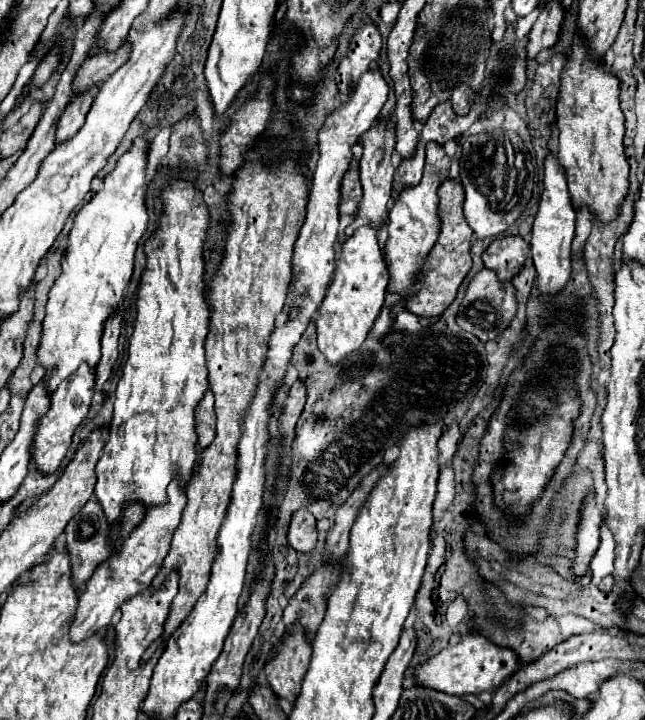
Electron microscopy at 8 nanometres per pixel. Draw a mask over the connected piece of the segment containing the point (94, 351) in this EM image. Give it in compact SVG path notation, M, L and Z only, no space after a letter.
M144 136L136 138L132 142L132 148L116 162L116 168L110 174L106 174L104 188L98 190L74 218L74 226L68 236L66 256L62 260L62 274L48 294L46 318L42 322L42 340L38 346L38 362L44 366L46 372L52 370L50 382L46 386L48 392L54 392L58 384L66 380L72 372L76 372L82 362L90 366L98 364L96 366L98 392L110 378L112 366L118 358L118 338L124 318L124 310L118 306L124 298L124 288L132 278L138 242L144 236L150 220L146 210L148 150L150 142Z

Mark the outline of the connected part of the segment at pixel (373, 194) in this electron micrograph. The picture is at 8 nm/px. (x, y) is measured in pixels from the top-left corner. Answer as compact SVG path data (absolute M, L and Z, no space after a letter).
M378 122L362 136L362 144L364 144L364 154L360 160L360 182L364 188L364 196L354 222L346 228L346 234L342 236L340 242L348 240L354 234L354 230L358 230L360 226L370 226L378 230L388 224L388 200L392 198L392 174L394 174L394 168L390 164L390 156L394 150L394 130L388 130L384 122Z

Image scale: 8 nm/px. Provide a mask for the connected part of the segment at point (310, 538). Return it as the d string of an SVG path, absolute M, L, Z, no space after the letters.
M306 510L294 512L288 528L288 544L298 552L310 552L314 550L316 540L318 540L316 518Z

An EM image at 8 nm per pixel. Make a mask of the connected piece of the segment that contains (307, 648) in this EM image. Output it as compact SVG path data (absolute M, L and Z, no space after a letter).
M290 628L288 638L284 638L276 656L264 668L266 680L280 700L288 700L290 704L294 704L302 688L304 674L310 668L310 656L312 646L306 642L302 628Z

